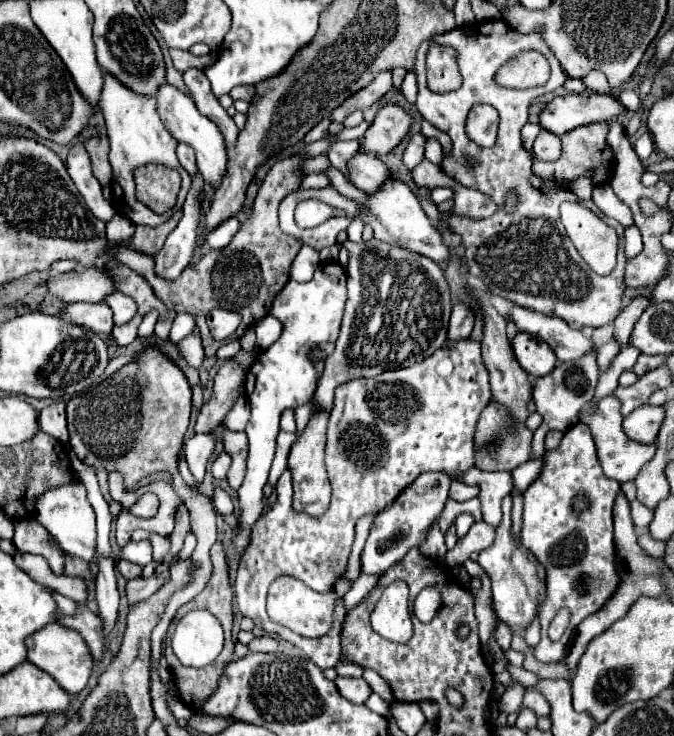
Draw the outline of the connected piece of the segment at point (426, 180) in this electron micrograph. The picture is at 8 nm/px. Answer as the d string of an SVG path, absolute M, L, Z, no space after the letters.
M424 158L412 172L412 178L418 186L428 186L428 188L434 188L434 186L450 186L454 184L454 180L446 174L442 174L442 170L432 164L428 158Z

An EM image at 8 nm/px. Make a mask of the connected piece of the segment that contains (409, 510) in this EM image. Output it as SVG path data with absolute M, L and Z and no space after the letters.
M442 472L420 474L412 486L408 486L384 512L380 512L370 528L366 546L362 550L362 572L364 574L384 574L390 566L398 564L408 550L420 548L426 540L430 528L438 522L444 504L448 500L452 480Z

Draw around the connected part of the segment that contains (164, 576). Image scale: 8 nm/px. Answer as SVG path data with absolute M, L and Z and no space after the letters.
M162 564L156 568L156 572L150 578L136 578L128 580L126 584L126 600L130 606L150 598L164 582L168 580L168 564Z

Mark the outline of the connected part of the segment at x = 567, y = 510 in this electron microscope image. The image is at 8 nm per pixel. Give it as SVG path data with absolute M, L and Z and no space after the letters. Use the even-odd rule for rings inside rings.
M578 422L570 430L566 430L562 442L558 448L548 450L542 458L544 466L540 476L528 486L524 492L524 522L522 522L522 544L538 558L538 562L546 570L546 600L540 608L540 624L542 624L542 638L538 646L534 648L534 656L540 662L558 662L566 656L566 648L570 646L570 640L574 638L574 632L578 624L600 610L604 602L614 594L620 578L614 568L614 540L612 540L612 508L614 500L620 494L620 484L614 482L612 478L606 478L602 472L602 466L596 456L596 446L594 438L590 434L590 428L584 422ZM584 496L588 500L588 506L584 510L574 510L574 498ZM560 608L570 608L572 620L570 626L566 628L566 634L558 640L552 642L548 638L548 624L554 618L554 614Z

